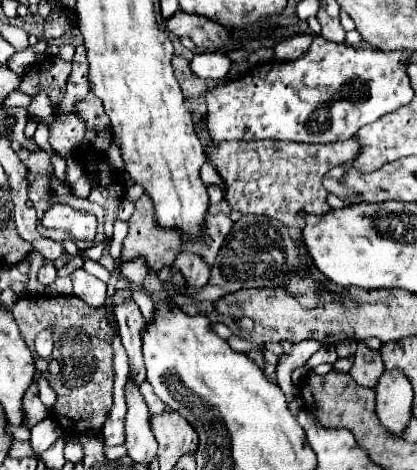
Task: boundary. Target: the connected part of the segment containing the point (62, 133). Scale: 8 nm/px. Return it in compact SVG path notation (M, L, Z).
M63 115L63 119L59 119L59 123L53 123L49 131L51 131L51 137L49 137L51 147L61 157L69 157L71 153L77 151L79 143L83 141L85 123L79 123L75 115L67 115L67 117Z

